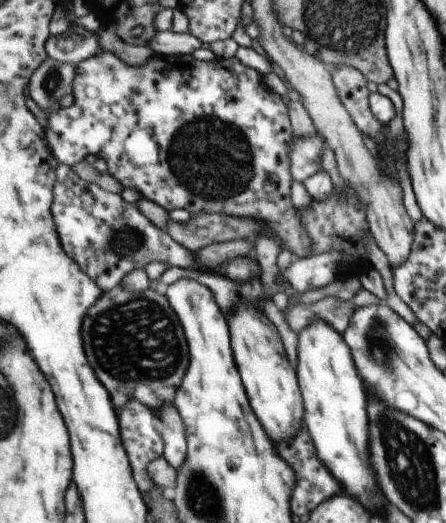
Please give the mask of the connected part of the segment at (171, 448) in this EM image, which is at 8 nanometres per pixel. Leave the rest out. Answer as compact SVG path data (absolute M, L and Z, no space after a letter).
M162 404L158 414L160 434L166 440L166 458L180 472L190 456L190 440L186 434L186 422L174 404Z

